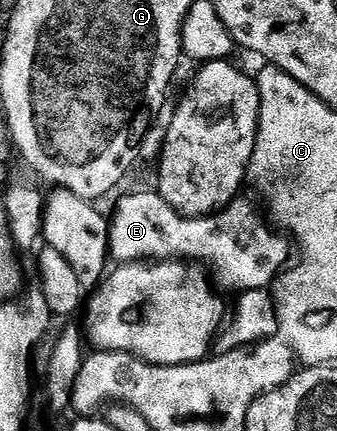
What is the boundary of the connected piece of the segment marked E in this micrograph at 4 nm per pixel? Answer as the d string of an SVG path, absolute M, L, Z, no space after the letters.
M157 190L134 191L131 195L124 196L115 205L114 215L111 214L109 216L109 221L110 255L115 264L121 265L139 261L165 261L168 259L201 261L212 268L213 278L219 284L222 282L224 286L231 287L234 293L261 291L269 288L277 280L278 276L282 274L287 264L291 262L291 240L281 230L271 226L263 208L261 211L252 200L245 199L245 197L233 199L227 207L222 208L221 211L213 215L196 215L191 217L182 215L176 209L172 209L172 205L168 205L168 201L164 201L164 197L158 194Z

